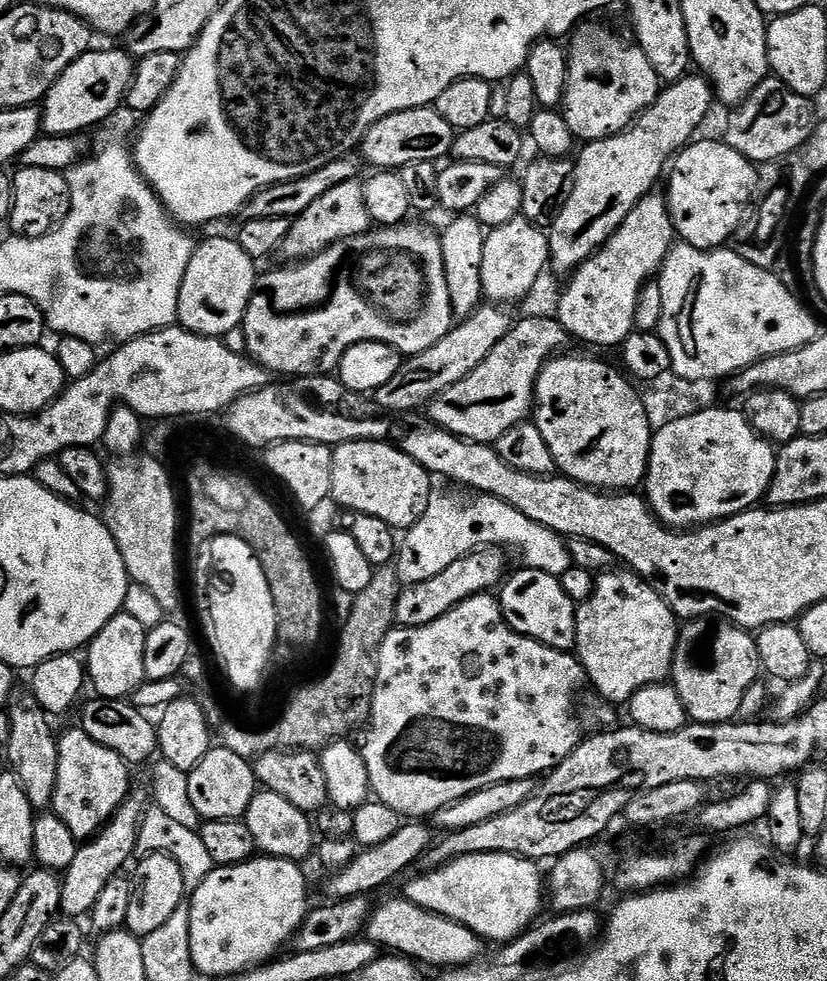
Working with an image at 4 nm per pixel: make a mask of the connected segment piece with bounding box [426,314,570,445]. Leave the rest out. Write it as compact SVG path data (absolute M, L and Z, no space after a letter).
M555 315L517 319L502 342L490 350L490 354L475 370L432 399L426 408L427 415L438 427L453 432L464 440L495 445L496 440L506 434L506 430L525 423L527 416L524 415L527 412L529 415L534 408L538 374L546 361L567 349L564 347L568 343L569 334Z

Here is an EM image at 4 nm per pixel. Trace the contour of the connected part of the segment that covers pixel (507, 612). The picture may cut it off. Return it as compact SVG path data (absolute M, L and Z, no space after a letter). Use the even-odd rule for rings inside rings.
M521 567L519 571L513 576L511 573L498 592L500 615L504 617L505 624L518 634L534 638L539 644L560 652L572 652L576 647L577 605L562 590L560 577L533 568Z

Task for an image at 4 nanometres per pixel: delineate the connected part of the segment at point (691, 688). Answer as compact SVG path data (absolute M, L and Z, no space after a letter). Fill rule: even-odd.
M692 618L685 624L688 625L685 628L683 625L676 633L670 683L676 689L678 698L682 698L689 721L697 724L727 724L735 721L746 690L757 683L756 672L761 671L755 635L749 629L739 628L723 618Z

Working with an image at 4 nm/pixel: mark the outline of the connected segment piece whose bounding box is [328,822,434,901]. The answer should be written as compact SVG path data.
M404 822L391 838L386 838L373 848L357 851L356 857L345 868L337 869L328 880L328 892L333 901L349 900L355 896L368 896L379 888L387 886L391 880L396 880L411 864L415 865L420 857L434 843L433 829L424 822Z

